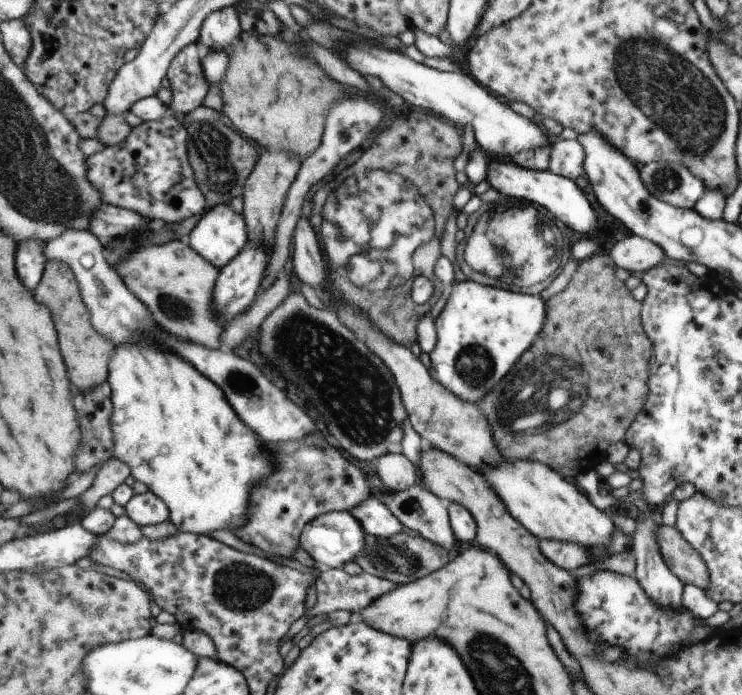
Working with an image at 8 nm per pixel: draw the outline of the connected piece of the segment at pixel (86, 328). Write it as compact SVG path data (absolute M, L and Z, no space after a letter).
M49 261L41 284L35 290L35 296L39 296L39 300L51 308L51 312L55 312L59 340L63 340L63 358L67 360L67 368L71 368L71 382L77 388L87 388L89 391L106 383L110 375L110 361L117 346L94 330L90 309L86 308L85 301L82 300L81 288L70 265L62 261Z

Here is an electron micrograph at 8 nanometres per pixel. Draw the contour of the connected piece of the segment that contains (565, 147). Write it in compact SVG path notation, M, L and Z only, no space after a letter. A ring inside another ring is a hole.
M554 139L548 150L548 172L574 180L583 176L583 150L576 140Z

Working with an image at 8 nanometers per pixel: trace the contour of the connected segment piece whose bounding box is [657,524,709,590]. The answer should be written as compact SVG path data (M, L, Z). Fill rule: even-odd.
M658 526L657 546L670 572L682 582L701 590L709 587L706 564L674 527Z

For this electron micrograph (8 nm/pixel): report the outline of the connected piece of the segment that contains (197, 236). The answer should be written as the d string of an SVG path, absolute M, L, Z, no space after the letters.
M228 204L201 214L201 219L189 232L190 248L217 270L226 267L246 244L245 220L241 214L234 214Z

